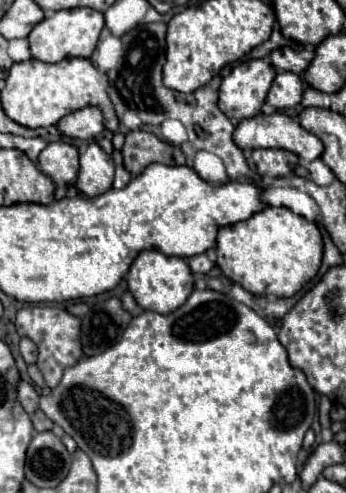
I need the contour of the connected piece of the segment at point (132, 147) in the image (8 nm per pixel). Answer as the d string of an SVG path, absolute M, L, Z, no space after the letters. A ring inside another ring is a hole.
M134 130L126 134L122 158L124 158L124 168L132 176L138 176L148 164L154 162L170 164L170 166L186 164L186 158L178 146L162 142L154 134L144 130Z

